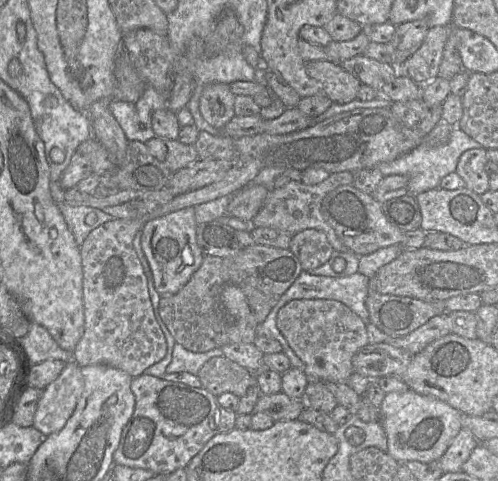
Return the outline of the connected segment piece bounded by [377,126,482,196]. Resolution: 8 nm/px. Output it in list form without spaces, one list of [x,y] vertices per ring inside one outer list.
[[[453,126],[449,140],[441,145],[429,146],[424,141],[410,152],[377,166],[384,177],[403,175],[408,178],[407,190],[417,196],[422,192],[440,188],[439,184],[446,175],[455,172],[460,156],[469,149],[482,147],[480,143],[468,136],[457,126]]]

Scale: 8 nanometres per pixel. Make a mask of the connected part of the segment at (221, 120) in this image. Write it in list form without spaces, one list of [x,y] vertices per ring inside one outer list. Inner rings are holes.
[[[228,84],[207,85],[200,97],[200,112],[204,120],[214,128],[222,130],[234,117],[234,98]]]

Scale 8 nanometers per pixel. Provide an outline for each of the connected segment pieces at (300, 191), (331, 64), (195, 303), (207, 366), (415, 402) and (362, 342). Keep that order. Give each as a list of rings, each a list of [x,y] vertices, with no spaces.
[[[344,171],[330,174],[325,181],[316,185],[305,185],[300,181],[290,180],[283,187],[274,188],[268,192],[261,209],[251,220],[252,228],[273,228],[286,232],[291,236],[306,229],[316,229],[326,235],[335,251],[348,252],[348,248],[338,238],[333,228],[325,221],[321,213],[321,203],[323,198],[335,188],[342,185],[352,185],[354,175],[355,172]]]
[[[316,60],[306,62],[307,74],[323,85],[323,93],[334,103],[344,104],[357,99],[361,82],[342,68],[340,62]]]
[[[254,244],[234,255],[204,255],[200,267],[176,294],[161,296],[159,313],[175,341],[185,349],[195,353],[221,349],[230,343],[229,328],[234,325],[234,317],[221,301],[224,286],[234,285],[241,289],[254,317],[261,324],[302,271],[298,258],[290,249]]]
[[[225,356],[210,358],[199,369],[197,376],[201,387],[215,397],[231,393],[240,398],[255,383],[254,373]]]
[[[411,389],[385,394],[378,408],[378,421],[387,437],[387,453],[399,463],[438,461],[462,428],[461,414],[446,402]]]
[[[291,300],[279,310],[277,327],[294,353],[303,361],[303,371],[310,381],[346,384],[354,373],[354,355],[369,344],[365,322],[350,308],[336,300]]]

